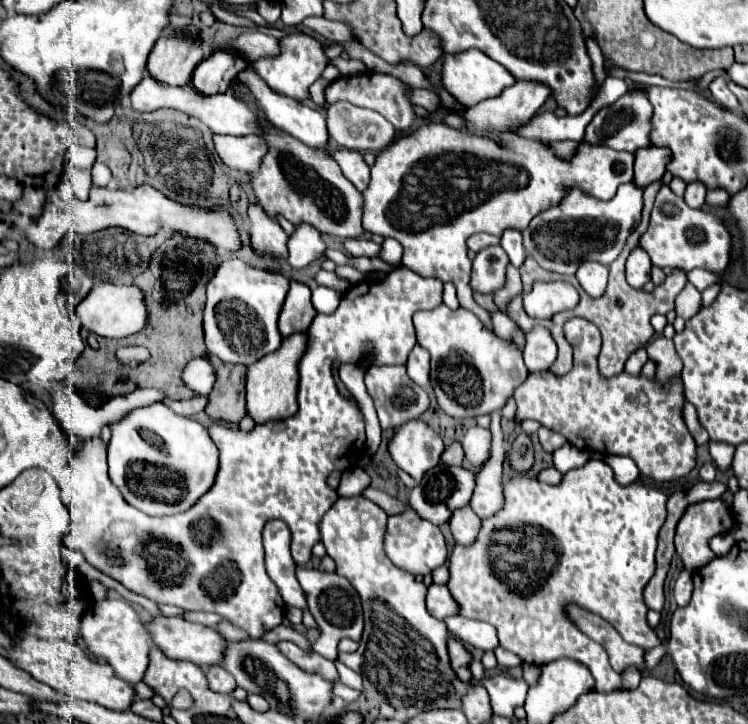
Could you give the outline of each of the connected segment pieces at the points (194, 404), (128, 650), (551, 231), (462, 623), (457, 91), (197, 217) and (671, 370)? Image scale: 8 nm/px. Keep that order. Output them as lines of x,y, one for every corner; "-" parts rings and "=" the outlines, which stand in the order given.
192,398
192,400
182,400
182,402
164,400
164,402
170,404
170,408
174,408
176,412
182,412
186,416
196,416
206,406
206,398
=
94,600
92,608
84,614
80,622
80,636
96,658
108,662
114,668
114,674
128,684
136,684
142,680
144,670
148,666
148,652
150,652
150,634
144,628
144,622
136,616
132,606
124,600
=
634,182
618,186
616,196
608,202
578,190
570,190
560,206
538,214
538,218
534,218
522,232
526,254
532,256
544,270
556,274
576,274
578,266
588,260
604,266
612,264
622,252
630,232
638,222
638,216
642,214
642,194
644,188
636,186
=
452,616
444,620
450,634
456,636
458,640
480,648
480,650
493,650
499,645
497,632
490,624
486,622
476,622
476,620
468,620
462,616
=
474,48
466,50
466,52
458,52
458,54
444,54
440,80
442,80
444,88
464,106
474,106
480,100
500,96
500,92
504,88
508,88
516,82
514,76
510,76
510,72
502,64
498,64
496,60
492,60
490,56
486,56
484,52
474,50
=
148,184
136,186
132,190
120,190
120,188
110,190
110,188
94,186
90,192
90,198
86,202
78,202
72,194
62,196
58,192
58,188
50,188
46,202
42,206
40,218
30,218
20,212
16,212
16,216
14,216
12,210
8,214
2,214
2,218
16,224
18,228
22,228
26,238
34,246
44,248
44,250
54,248
70,228
76,230
78,234
92,234
92,232
98,232
98,230
104,230
110,226
122,226
130,232
136,232
142,236
152,236
158,232
158,228
162,228
166,224
172,230
190,232
190,236
206,236
206,240
216,244
220,254
234,254
242,248
238,228
234,224
232,214
228,212
228,208
224,208
224,206
202,208
202,206
194,206
194,204
182,204
182,202
176,202
176,200
164,196
160,190
156,190
=
660,336
660,338
652,338
652,342
646,346
650,360
656,362
655,379
660,384
667,384
668,380
673,377
681,376
682,360
674,350
674,342

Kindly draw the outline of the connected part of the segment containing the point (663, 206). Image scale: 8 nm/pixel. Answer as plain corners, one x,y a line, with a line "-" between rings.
662,186
656,196
650,226
646,234
640,238
640,246
648,252
652,264
660,268
670,266
684,272
690,272
694,268
704,268
710,272
722,272
726,270
730,260
732,234
720,216
706,210
690,208
684,202
684,198
676,196
670,190
670,186

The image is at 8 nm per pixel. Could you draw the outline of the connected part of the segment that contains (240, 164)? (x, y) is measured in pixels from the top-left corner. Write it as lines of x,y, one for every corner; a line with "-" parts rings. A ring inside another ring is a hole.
214,136
216,152
222,162
234,170
256,172
262,158
268,154
268,144
262,136

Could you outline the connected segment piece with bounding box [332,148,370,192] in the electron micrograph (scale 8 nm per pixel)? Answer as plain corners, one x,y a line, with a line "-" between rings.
340,148
332,154
332,158
338,162
342,174
362,192
370,180
370,166
364,162
362,154
356,150

